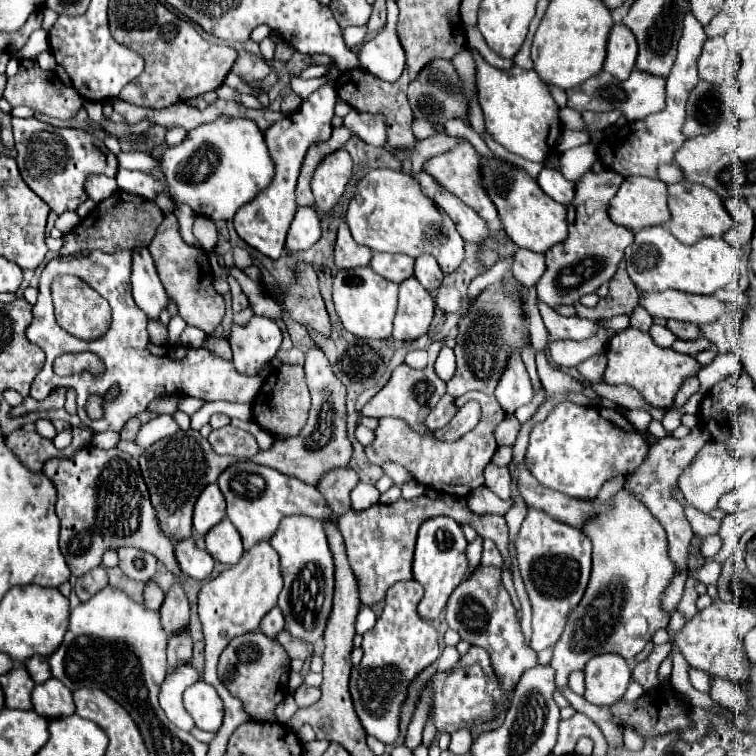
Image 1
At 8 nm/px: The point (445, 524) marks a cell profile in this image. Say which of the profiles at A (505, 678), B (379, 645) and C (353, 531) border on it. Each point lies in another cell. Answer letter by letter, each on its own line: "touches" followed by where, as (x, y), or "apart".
A: touches (456, 586)
B: touches (423, 593)
C: touches (419, 529)

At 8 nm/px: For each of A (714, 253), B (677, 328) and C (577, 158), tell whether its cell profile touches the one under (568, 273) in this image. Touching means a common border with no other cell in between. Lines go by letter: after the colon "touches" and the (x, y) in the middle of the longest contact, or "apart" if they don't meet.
A: touches (628, 246)
B: apart
C: touches (582, 176)

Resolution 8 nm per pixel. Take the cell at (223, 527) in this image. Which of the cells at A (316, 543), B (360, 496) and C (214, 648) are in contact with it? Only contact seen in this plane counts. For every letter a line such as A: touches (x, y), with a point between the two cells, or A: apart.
A: apart
B: apart
C: touches (238, 562)

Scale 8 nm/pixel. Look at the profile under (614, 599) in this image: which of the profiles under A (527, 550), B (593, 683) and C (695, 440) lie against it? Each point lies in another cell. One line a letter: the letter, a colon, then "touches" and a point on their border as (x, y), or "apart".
A: touches (585, 587)
B: touches (606, 652)
C: touches (666, 539)

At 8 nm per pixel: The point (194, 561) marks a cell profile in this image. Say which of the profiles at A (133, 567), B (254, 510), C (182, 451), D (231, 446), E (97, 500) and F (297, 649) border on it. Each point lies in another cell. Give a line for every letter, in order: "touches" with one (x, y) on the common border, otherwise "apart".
A: apart
B: apart
C: touches (193, 540)
D: apart
E: touches (178, 562)
F: apart

